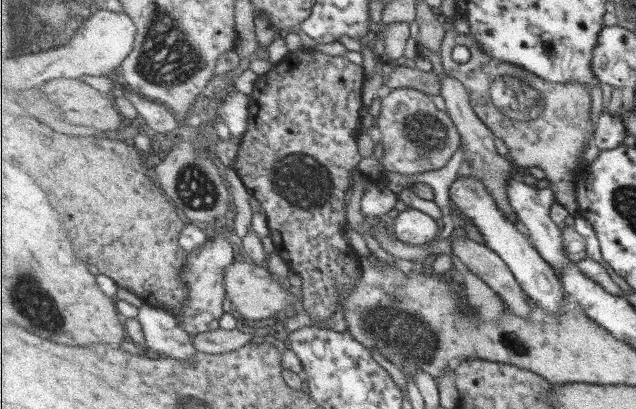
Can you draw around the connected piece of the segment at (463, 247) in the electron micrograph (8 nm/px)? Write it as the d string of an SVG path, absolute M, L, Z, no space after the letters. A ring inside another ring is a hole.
M459 236L453 239L452 252L464 265L496 292L513 312L527 315L531 307L527 303L527 294L519 285L514 273L505 260L487 244L477 243L467 237Z

